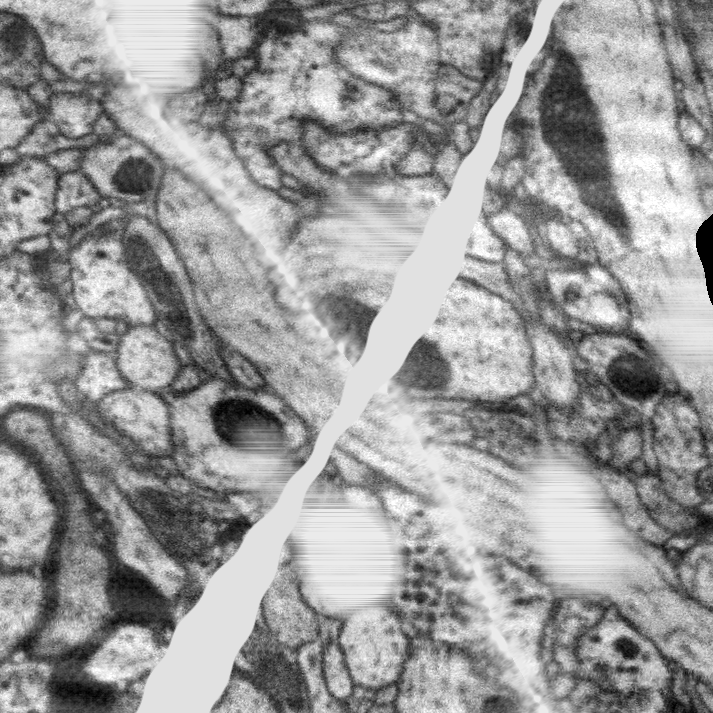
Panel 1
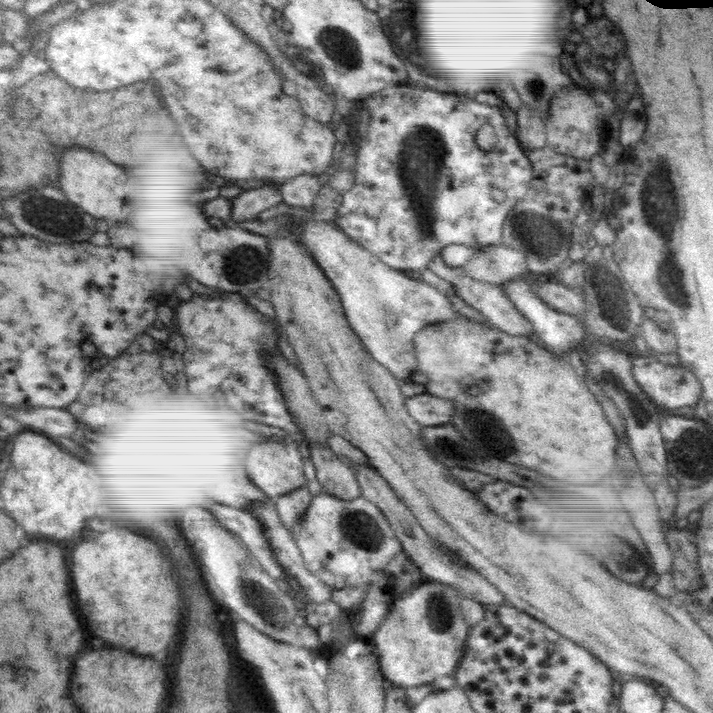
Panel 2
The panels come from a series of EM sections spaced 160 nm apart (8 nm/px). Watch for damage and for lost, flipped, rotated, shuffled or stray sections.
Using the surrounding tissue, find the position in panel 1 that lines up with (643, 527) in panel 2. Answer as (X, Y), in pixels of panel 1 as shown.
(589, 452)

